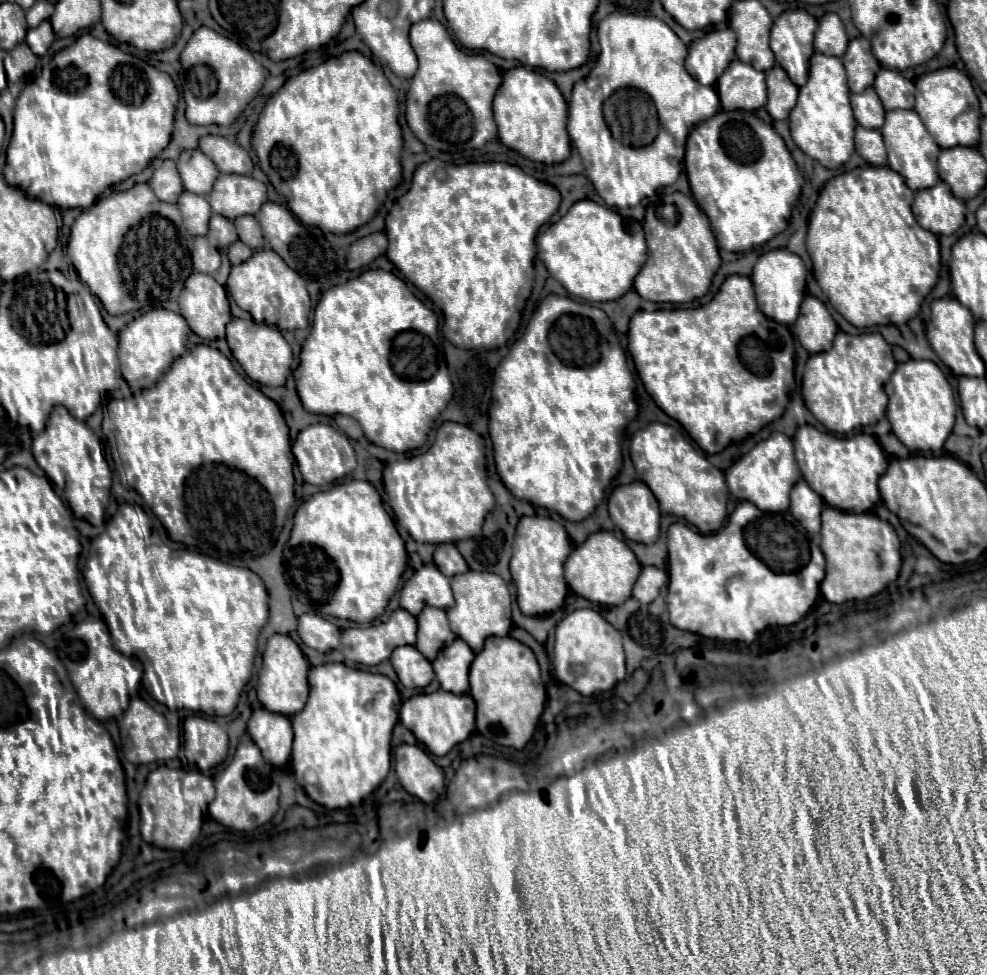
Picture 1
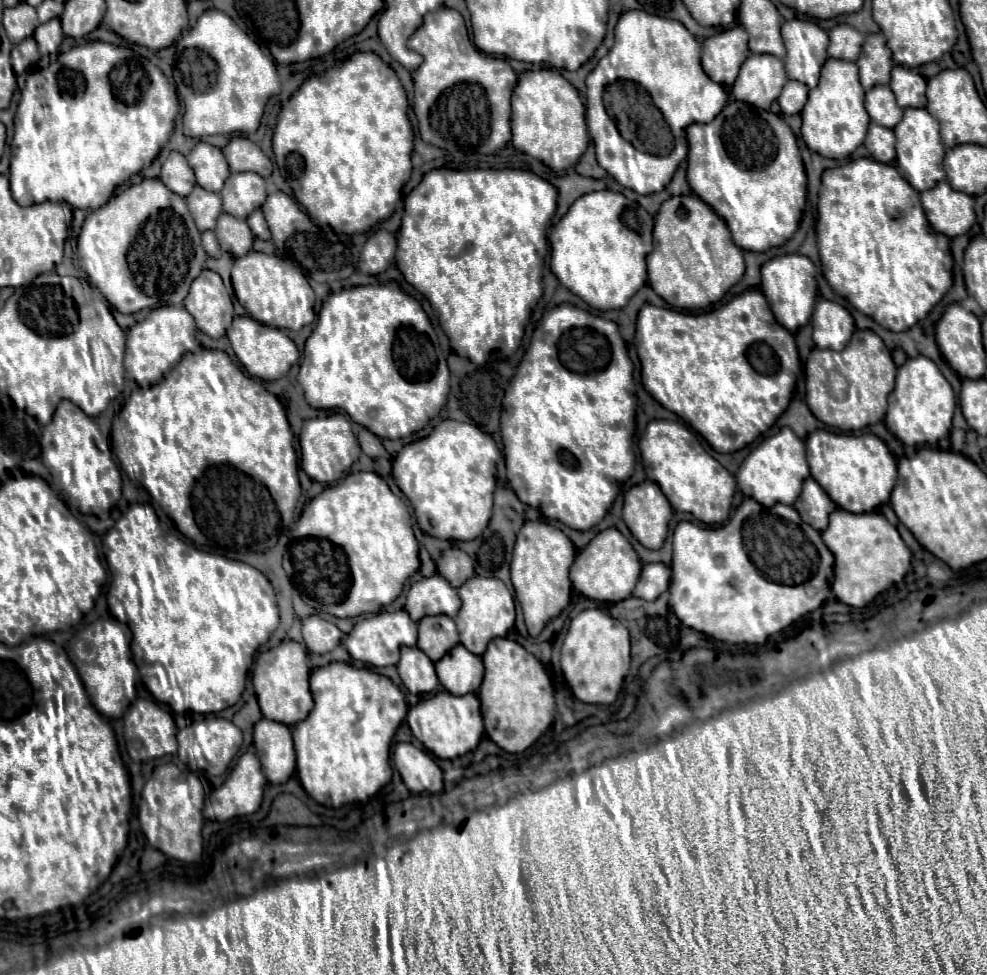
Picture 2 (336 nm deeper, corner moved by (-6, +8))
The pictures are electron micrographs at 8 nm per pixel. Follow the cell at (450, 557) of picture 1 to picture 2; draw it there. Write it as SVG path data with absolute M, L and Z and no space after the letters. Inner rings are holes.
M449 548L441 554L441 558L437 560L437 572L453 586L459 588L461 584L465 584L471 576L475 576L475 568L473 568L473 560L459 548Z

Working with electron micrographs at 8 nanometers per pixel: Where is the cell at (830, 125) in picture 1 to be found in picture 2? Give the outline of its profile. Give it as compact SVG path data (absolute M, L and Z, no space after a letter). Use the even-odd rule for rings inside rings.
M829 58L823 66L819 86L809 92L809 100L801 112L803 126L801 134L809 150L825 156L825 158L847 158L855 148L859 148L865 140L869 128L869 114L863 106L865 90L859 84L859 74L853 62Z

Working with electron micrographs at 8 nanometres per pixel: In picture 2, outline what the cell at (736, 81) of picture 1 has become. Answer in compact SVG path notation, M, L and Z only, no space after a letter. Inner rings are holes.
M751 54L739 70L731 94L737 100L769 110L771 102L777 100L783 90L783 84L787 84L787 74L779 58L771 54Z

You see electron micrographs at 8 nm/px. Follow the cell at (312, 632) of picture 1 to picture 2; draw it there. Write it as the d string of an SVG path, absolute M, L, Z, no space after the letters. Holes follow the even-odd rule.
M309 616L303 620L303 640L311 654L327 654L339 646L341 630L321 616Z

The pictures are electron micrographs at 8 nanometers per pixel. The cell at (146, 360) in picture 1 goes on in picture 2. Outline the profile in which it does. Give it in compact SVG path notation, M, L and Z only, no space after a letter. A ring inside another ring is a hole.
M159 306L159 308L151 310L151 314L143 322L137 322L127 334L127 352L125 352L127 376L131 380L135 380L141 388L147 388L147 386L159 382L165 376L165 372L169 372L181 360L183 354L197 350L197 346L199 344L195 340L195 320L193 320L193 316L183 306Z

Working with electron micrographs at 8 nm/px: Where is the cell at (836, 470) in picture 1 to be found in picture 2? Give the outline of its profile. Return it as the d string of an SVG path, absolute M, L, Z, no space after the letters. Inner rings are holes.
M815 430L807 436L805 444L811 476L839 508L863 514L873 512L881 504L889 502L891 490L897 480L897 466L893 454L881 438L877 438L875 434L845 436L827 430Z

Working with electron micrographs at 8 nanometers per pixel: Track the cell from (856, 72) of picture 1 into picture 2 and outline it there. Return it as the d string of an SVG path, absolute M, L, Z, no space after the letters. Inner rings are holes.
M869 34L863 44L863 52L857 60L859 78L865 90L871 90L877 84L889 84L889 72L893 68L891 50L887 46L885 36Z

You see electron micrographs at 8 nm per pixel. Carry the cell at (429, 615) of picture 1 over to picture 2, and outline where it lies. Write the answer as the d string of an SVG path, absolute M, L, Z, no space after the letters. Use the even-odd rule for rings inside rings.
M425 616L419 620L419 642L417 648L423 650L433 662L439 662L453 646L459 644L459 634L455 622L449 616Z

